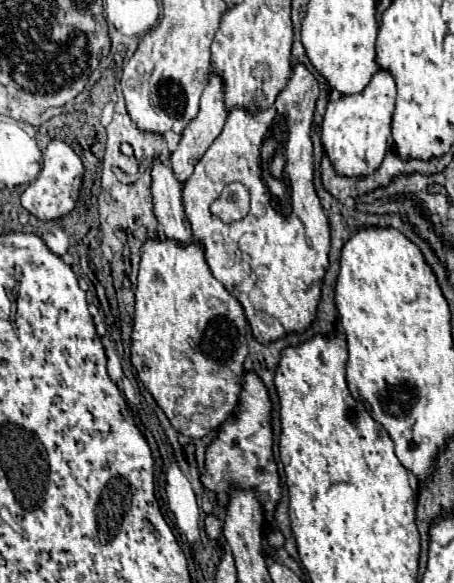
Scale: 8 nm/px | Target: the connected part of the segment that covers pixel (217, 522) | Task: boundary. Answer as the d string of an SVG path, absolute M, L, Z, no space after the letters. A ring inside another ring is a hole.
M206 515L206 519L204 519L204 531L206 531L206 535L210 539L222 541L222 537L224 537L224 521L220 517L216 517L216 515Z

